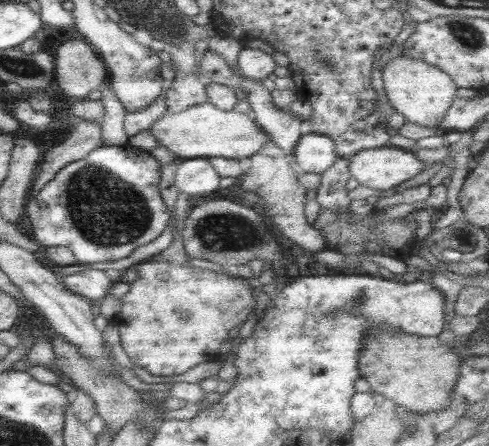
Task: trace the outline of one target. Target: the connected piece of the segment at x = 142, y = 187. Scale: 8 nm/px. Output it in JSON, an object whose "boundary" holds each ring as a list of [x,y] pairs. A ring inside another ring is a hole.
{"boundary":[[[102,146],[62,168],[46,187],[31,198],[24,212],[32,226],[34,241],[44,247],[64,246],[75,257],[77,264],[93,264],[117,261],[129,257],[136,248],[152,242],[160,236],[168,224],[170,215],[159,192],[161,164],[140,148]]]}

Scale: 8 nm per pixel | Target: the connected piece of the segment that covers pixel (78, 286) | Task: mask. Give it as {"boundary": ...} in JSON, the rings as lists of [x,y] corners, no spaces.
{"boundary":[[[84,270],[61,279],[68,290],[91,303],[101,301],[114,283],[102,270]]]}

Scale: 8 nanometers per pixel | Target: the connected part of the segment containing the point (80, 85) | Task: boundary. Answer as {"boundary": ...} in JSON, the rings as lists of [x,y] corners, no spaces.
{"boundary":[[[85,40],[63,41],[54,56],[55,79],[66,96],[84,98],[107,80],[104,61]]]}

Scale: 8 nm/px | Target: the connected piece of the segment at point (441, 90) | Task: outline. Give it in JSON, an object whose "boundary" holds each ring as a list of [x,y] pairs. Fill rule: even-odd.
{"boundary":[[[402,53],[392,56],[381,72],[386,96],[394,111],[402,115],[406,123],[440,128],[440,123],[446,117],[446,111],[450,109],[459,89],[451,76],[432,64],[426,64]]]}

